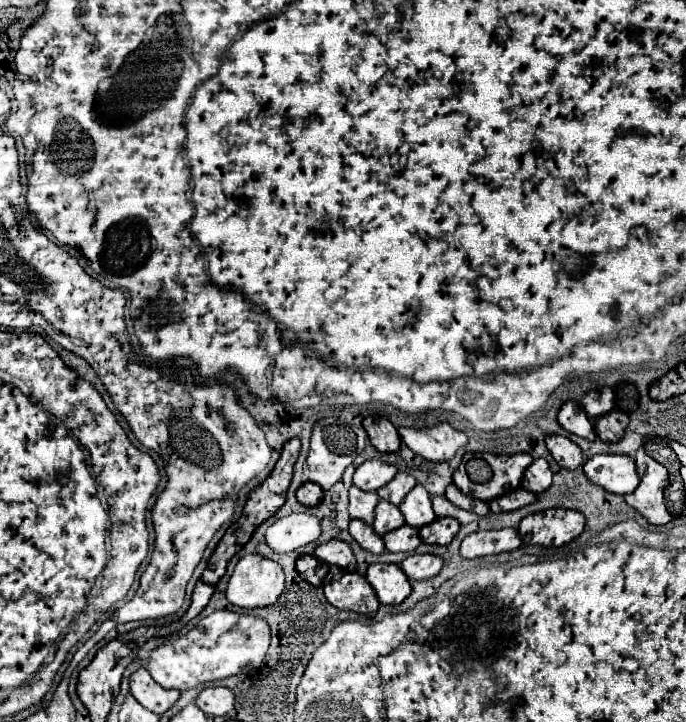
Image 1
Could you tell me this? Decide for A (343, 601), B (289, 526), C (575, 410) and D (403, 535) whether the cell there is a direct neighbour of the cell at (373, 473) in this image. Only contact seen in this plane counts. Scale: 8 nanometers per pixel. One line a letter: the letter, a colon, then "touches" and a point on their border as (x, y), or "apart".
A: apart
B: apart
C: apart
D: apart

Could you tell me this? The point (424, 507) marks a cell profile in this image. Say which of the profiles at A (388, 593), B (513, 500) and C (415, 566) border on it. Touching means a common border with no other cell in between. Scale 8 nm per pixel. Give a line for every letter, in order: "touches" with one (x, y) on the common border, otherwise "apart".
A: apart
B: apart
C: apart

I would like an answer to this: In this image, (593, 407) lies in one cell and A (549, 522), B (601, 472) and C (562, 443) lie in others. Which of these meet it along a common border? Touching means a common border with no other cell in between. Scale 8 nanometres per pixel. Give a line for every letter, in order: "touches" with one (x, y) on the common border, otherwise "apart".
A: apart
B: apart
C: apart

